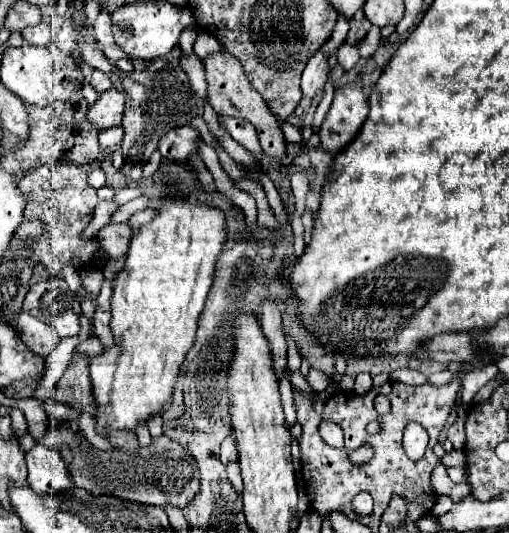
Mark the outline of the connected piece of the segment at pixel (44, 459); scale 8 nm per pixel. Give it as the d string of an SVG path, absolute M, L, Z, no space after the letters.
M37 443L25 455L25 461L29 471L27 481L33 491L37 491L37 495L57 495L57 491L67 491L69 487L73 487L65 463L55 449Z

